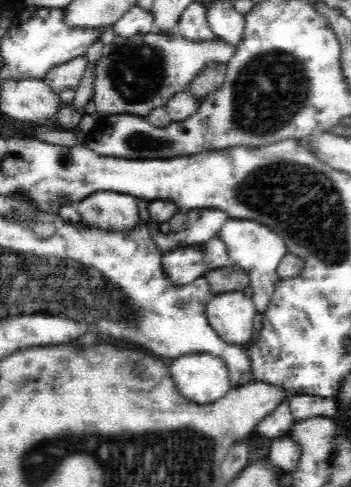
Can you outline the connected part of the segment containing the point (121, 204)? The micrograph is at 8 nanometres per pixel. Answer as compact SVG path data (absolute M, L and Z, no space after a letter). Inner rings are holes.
M98 189L75 205L82 223L121 231L140 222L137 202L138 199L128 193Z

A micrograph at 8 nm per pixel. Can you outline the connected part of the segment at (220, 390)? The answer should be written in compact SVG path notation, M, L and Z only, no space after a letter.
M210 353L174 357L167 370L175 390L196 404L213 403L231 389L226 363Z

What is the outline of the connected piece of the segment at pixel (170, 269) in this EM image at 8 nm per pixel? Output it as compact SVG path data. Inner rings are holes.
M191 247L165 251L161 263L166 279L174 286L184 286L202 279L207 272L203 254Z

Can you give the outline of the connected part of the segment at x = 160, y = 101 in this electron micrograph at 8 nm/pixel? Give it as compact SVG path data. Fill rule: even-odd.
M151 31L147 34L136 34L129 38L116 37L111 44L103 46L102 57L97 61L94 73L94 90L92 98L96 105L96 112L100 116L132 115L148 116L154 108L162 108L168 104L170 98L178 92L188 90L191 80L202 72L208 64L226 65L235 54L235 47L222 39L206 40L206 42L190 42L184 37L174 35L160 35Z

